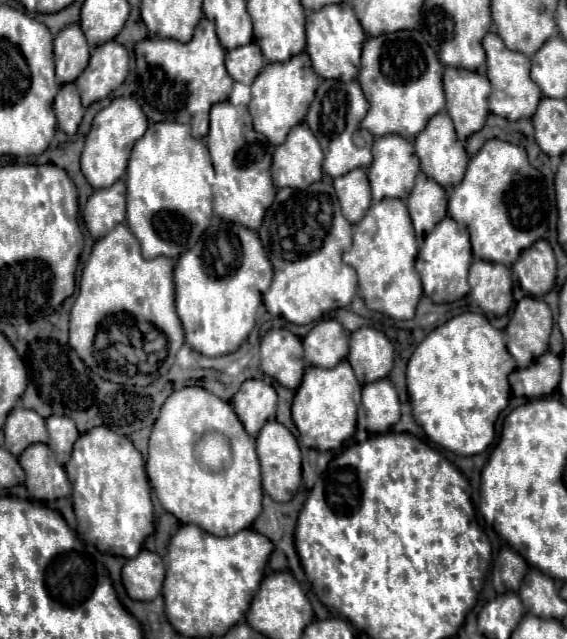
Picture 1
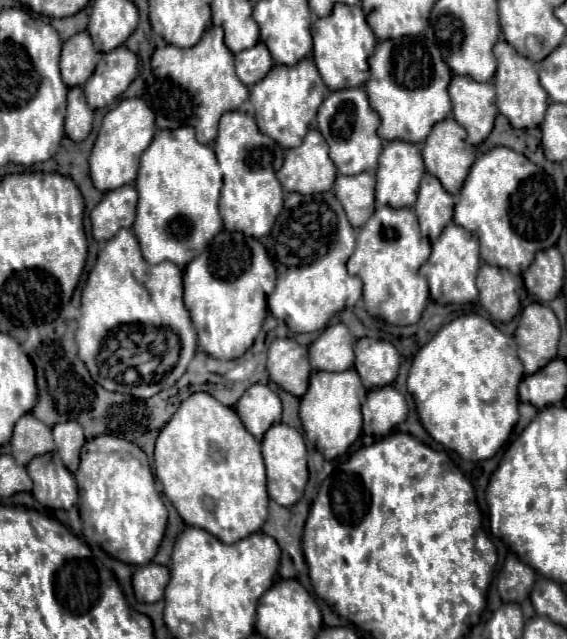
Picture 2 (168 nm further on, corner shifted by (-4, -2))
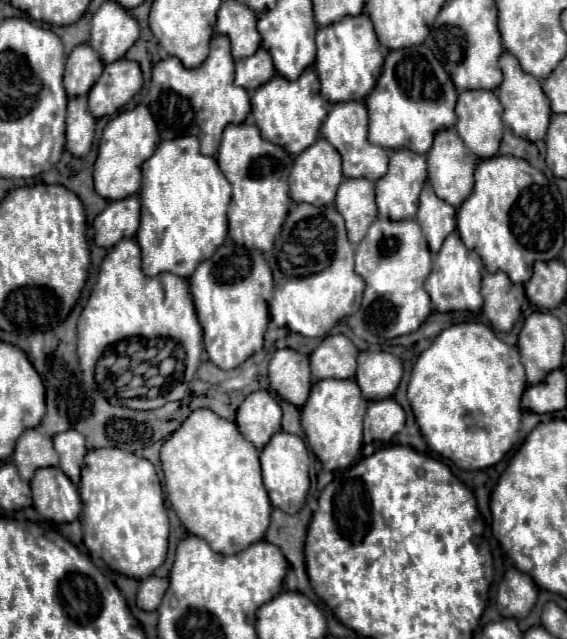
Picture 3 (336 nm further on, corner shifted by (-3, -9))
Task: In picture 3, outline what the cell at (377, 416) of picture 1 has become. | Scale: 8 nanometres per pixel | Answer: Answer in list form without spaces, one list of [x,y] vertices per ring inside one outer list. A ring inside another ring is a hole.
[[[394,399],[372,401],[364,418],[363,442],[389,443],[396,433],[404,429],[404,409]]]

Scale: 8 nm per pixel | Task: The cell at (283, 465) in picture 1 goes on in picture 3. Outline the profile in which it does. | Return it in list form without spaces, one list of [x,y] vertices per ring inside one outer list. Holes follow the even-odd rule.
[[[278,431],[266,445],[266,449],[260,451],[260,463],[262,463],[262,477],[264,477],[264,487],[270,495],[270,501],[274,507],[286,511],[286,513],[298,513],[306,501],[306,493],[310,489],[310,459],[306,445],[302,437]]]

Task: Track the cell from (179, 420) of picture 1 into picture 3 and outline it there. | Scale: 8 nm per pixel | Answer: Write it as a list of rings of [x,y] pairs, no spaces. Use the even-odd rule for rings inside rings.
[[[210,409],[192,411],[190,417],[180,425],[180,429],[174,431],[168,441],[164,441],[160,459],[170,505],[192,535],[202,537],[216,553],[222,555],[240,553],[248,545],[264,539],[264,533],[270,525],[272,505],[262,485],[258,449],[254,449],[254,445],[250,445],[250,441],[242,437],[242,433],[232,421],[218,417]]]

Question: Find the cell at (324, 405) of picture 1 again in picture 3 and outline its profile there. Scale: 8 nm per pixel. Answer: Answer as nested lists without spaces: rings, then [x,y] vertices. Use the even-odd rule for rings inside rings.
[[[322,379],[312,385],[310,397],[302,407],[303,439],[316,453],[326,471],[348,469],[360,457],[362,448],[362,419],[366,415],[368,401],[360,395],[354,379]]]

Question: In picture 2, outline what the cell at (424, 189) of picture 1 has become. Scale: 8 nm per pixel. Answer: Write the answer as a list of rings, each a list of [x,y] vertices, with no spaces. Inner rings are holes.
[[[425,174],[413,210],[417,214],[421,234],[435,242],[441,230],[453,222],[453,196],[443,190],[441,182],[435,176]]]

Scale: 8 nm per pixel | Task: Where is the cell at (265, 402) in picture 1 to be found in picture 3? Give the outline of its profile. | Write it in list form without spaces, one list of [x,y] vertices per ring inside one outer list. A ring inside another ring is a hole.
[[[268,391],[250,393],[238,407],[236,415],[240,433],[252,441],[258,451],[264,449],[266,441],[270,441],[270,437],[280,431],[280,421],[282,409]]]

